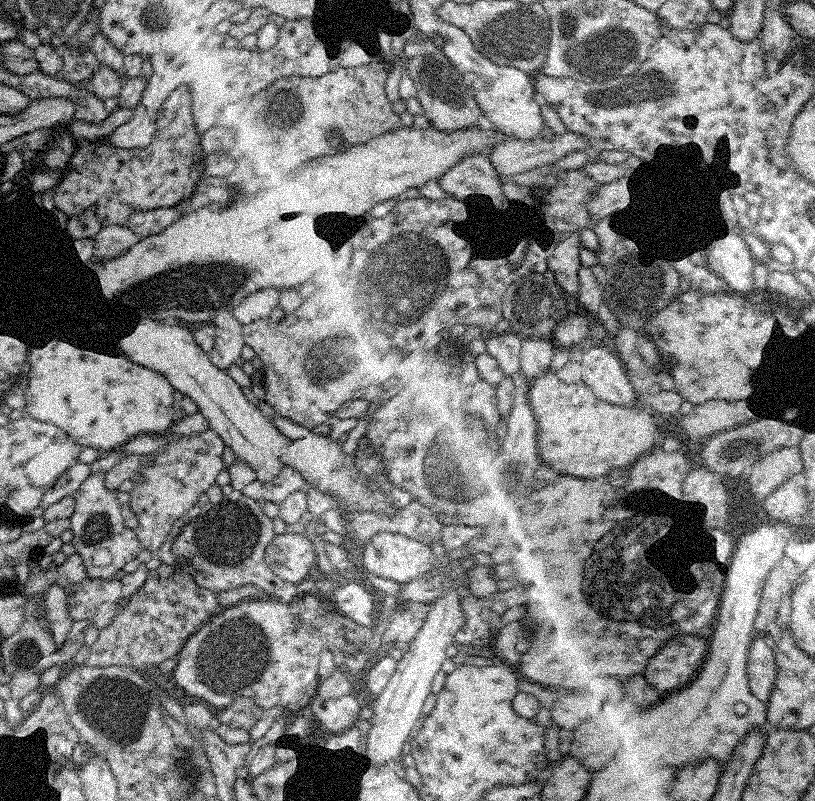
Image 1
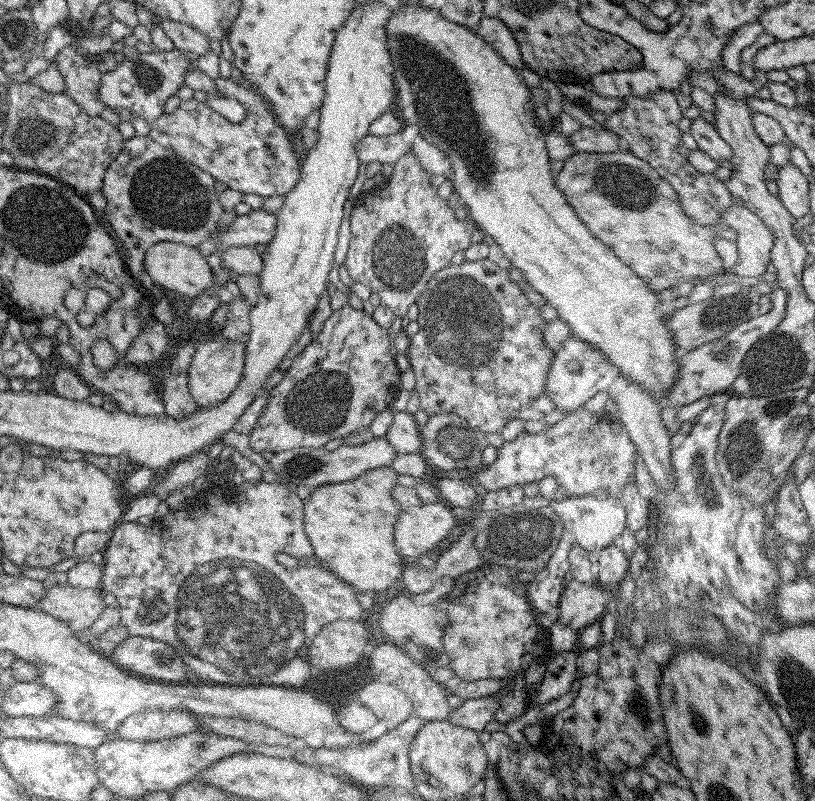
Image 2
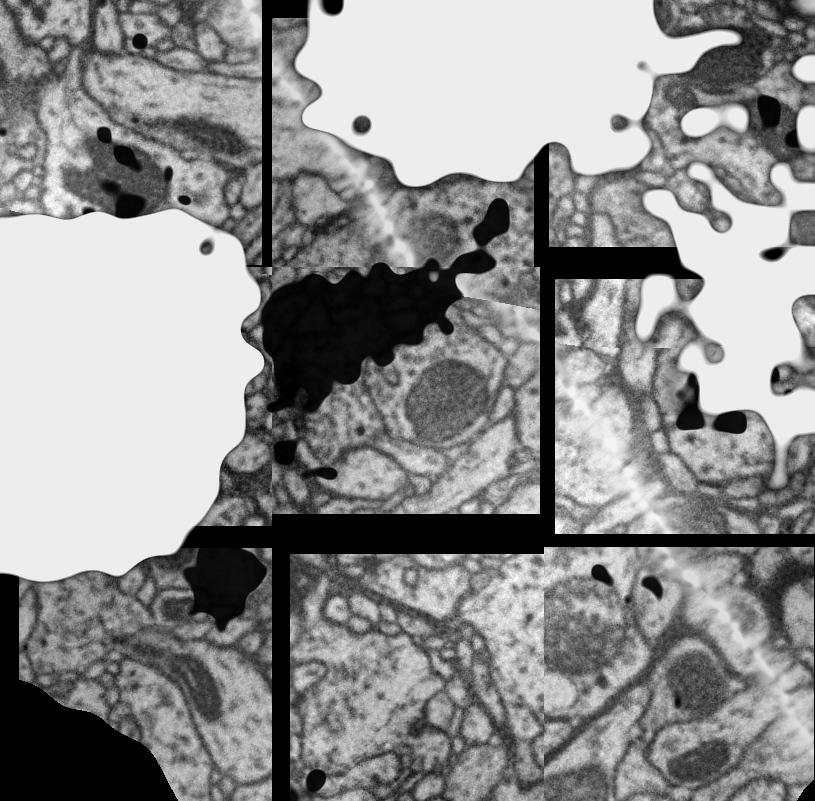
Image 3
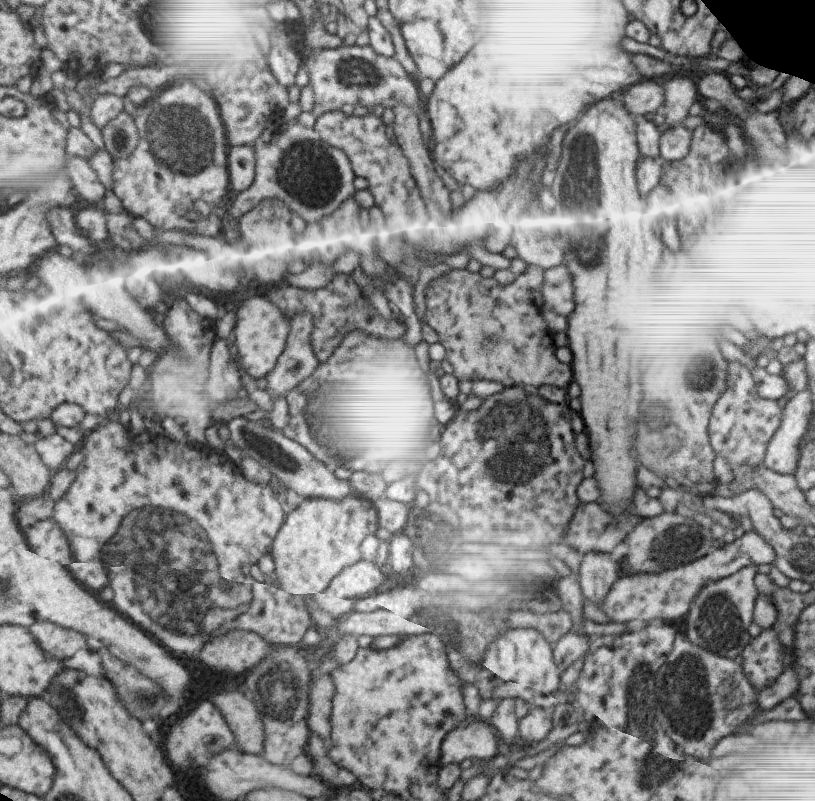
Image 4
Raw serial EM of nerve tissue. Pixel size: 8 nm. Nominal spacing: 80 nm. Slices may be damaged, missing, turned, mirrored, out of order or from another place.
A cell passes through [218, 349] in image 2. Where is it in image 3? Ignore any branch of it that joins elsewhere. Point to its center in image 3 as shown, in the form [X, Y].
[368, 472]

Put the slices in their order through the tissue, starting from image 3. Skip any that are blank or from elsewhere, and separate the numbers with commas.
3, 4, 1, 2

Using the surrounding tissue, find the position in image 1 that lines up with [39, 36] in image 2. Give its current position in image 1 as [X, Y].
[30, 638]

